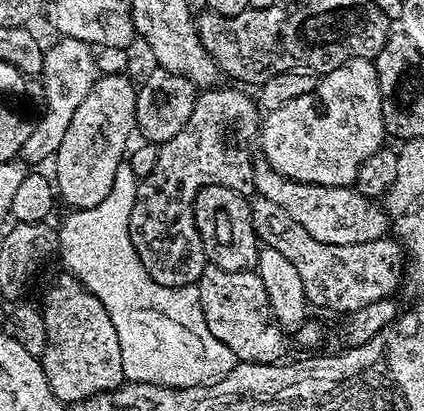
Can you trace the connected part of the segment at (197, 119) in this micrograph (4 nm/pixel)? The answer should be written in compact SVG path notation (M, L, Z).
M204 88L197 93L196 103L194 104L194 112L190 112L190 120L186 120L186 128L182 128L182 132L178 132L178 136L174 136L170 141L163 143L158 149L158 164L154 164L154 172L150 172L150 176L139 179L138 185L136 187L136 199L134 200L134 208L130 212L128 217L128 231L130 232L130 240L134 244L134 248L138 252L138 256L142 260L142 264L146 268L148 273L153 280L158 284L163 286L191 286L193 284L199 283L202 272L204 271L206 265L206 259L204 257L204 245L202 244L202 236L198 232L196 227L196 217L194 216L193 204L196 202L196 197L198 192L203 186L225 186L231 190L236 190L240 194L245 196L252 196L256 194L256 185L254 184L254 168L252 166L244 166L244 164L236 164L230 160L226 160L224 156L224 148L220 148L220 128L222 128L222 122L228 114L240 114L244 110L248 110L248 120L262 120L261 111L258 109L258 102L255 97L252 98L248 94L243 94L240 90L220 90L221 88Z

